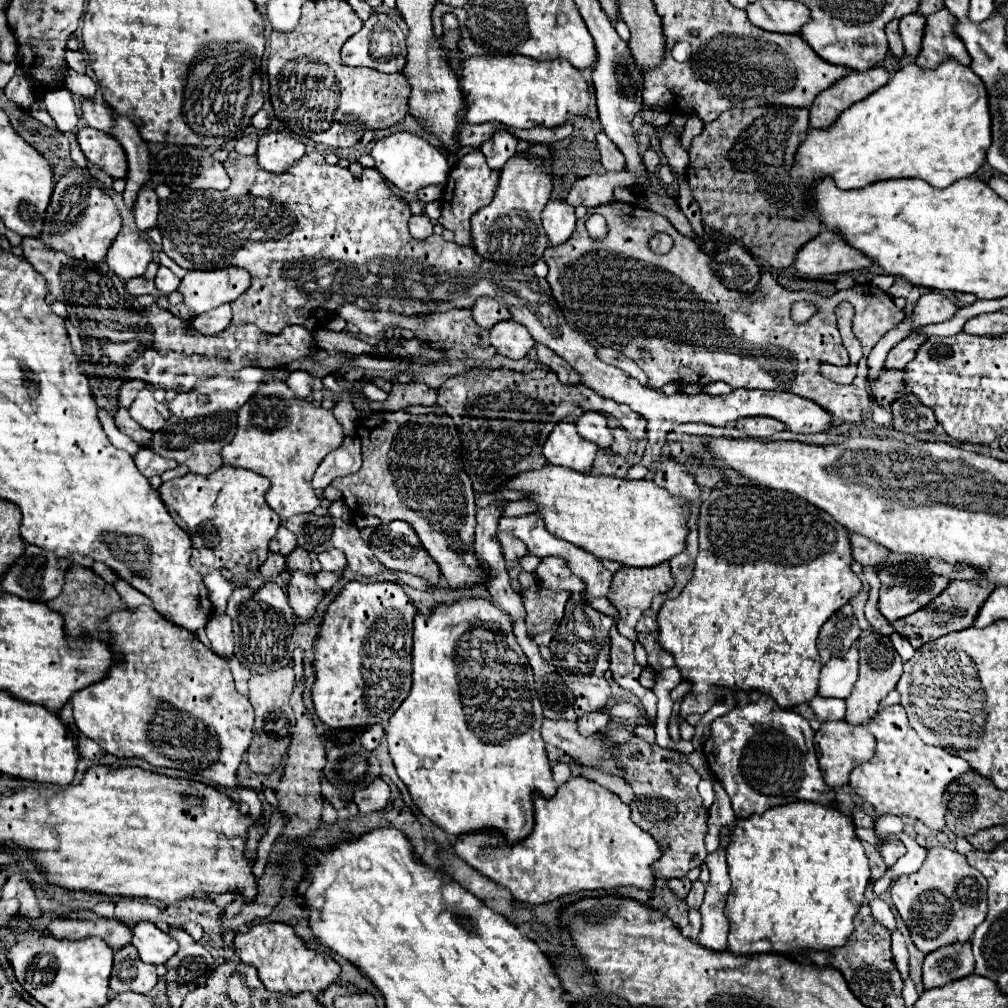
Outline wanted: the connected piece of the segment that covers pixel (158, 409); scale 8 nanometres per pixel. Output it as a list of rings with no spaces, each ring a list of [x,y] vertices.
[[[147,388],[141,390],[141,396],[133,402],[129,414],[149,432],[159,432],[165,426],[165,422],[171,418],[171,414],[167,414],[167,404],[157,402],[153,398],[153,392]]]

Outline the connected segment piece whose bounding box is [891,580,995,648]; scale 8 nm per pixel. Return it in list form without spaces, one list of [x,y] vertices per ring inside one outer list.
[[[951,580],[949,586],[939,596],[935,596],[935,600],[931,600],[925,608],[917,610],[901,620],[891,622],[891,626],[897,634],[907,638],[913,648],[921,648],[929,640],[935,640],[949,632],[959,632],[959,630],[971,628],[977,618],[977,612],[981,610],[981,606],[985,604],[985,600],[993,592],[993,588],[995,588],[995,584],[989,580]]]

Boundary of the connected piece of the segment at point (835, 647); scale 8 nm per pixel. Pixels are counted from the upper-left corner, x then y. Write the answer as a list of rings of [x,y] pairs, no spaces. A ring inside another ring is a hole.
[[[845,604],[837,614],[833,614],[821,628],[817,648],[821,664],[827,664],[831,658],[841,658],[851,644],[859,638],[861,628],[853,616],[851,604]]]

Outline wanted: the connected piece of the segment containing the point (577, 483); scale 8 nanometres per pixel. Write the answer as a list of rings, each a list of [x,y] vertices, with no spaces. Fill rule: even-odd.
[[[547,464],[537,472],[523,472],[517,480],[509,480],[505,488],[527,492],[541,506],[539,514],[553,536],[591,552],[599,560],[651,568],[669,562],[687,544],[689,502],[649,478],[621,480],[613,476],[591,476]]]

